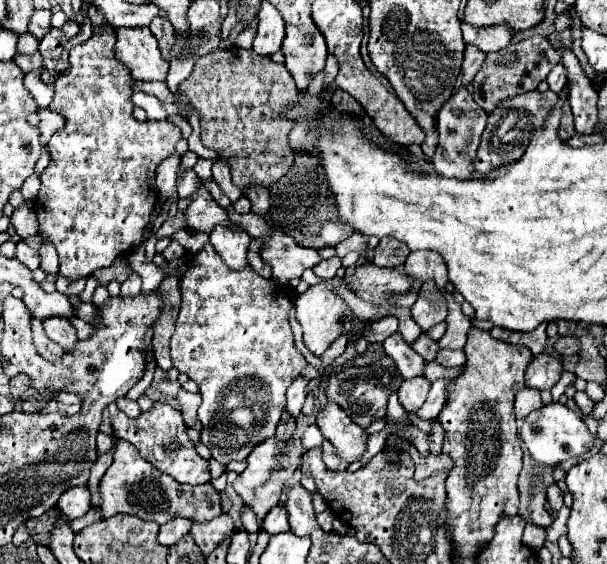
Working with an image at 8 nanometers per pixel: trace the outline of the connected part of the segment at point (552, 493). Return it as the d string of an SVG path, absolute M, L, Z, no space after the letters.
M551 483L549 489L547 489L547 503L553 511L559 511L563 507L563 493L561 489L557 487L557 483Z

